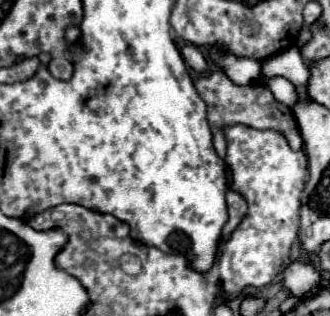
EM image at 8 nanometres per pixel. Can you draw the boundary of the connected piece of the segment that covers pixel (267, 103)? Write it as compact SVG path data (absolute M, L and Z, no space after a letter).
M213 71L211 75L201 75L195 81L195 87L197 87L201 99L207 103L207 119L209 119L209 127L213 131L213 143L215 143L215 149L217 149L219 157L225 157L225 145L227 145L223 129L231 127L231 125L237 125L237 123L253 127L253 129L279 131L281 135L285 135L285 139L287 139L287 143L293 151L303 149L303 139L301 139L301 133L295 125L295 117L293 117L291 107L275 101L273 93L261 81L253 81L249 85L239 87L239 85L233 85L227 79L225 73Z

